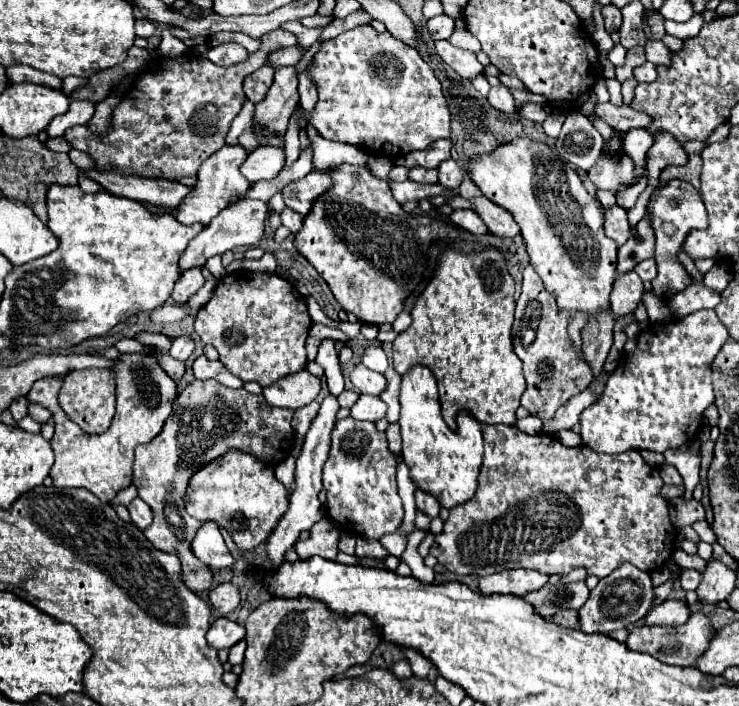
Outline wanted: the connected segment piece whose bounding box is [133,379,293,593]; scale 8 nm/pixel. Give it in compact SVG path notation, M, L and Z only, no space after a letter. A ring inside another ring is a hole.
M195 379L177 395L163 433L159 433L155 441L139 445L139 449L135 449L133 485L137 487L139 497L153 509L153 523L143 533L155 545L155 549L179 557L181 581L193 593L211 589L213 573L191 551L195 533L199 525L203 525L201 521L187 515L183 505L183 495L187 491L191 473L195 473L195 467L223 455L227 449L247 451L263 463L275 467L291 451L291 447L281 447L281 443L293 443L291 417L291 409L271 407L263 395L253 395L245 389L229 389L225 385L219 385L215 379Z

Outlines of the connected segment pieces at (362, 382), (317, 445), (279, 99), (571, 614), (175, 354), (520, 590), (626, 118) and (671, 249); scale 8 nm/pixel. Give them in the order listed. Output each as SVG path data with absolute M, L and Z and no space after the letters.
M361 363L353 367L349 379L351 379L355 391L367 393L367 395L379 395L385 389L385 385L387 385L387 381L385 381L385 377L381 373L371 373Z
M325 397L321 403L321 409L307 433L307 441L303 443L301 455L297 459L297 471L295 471L295 485L293 485L293 493L289 497L289 509L287 513L279 519L279 525L273 529L271 537L267 539L267 557L271 559L271 565L267 567L269 571L277 571L283 563L285 563L285 553L295 545L295 541L299 539L301 531L311 529L319 519L325 517L325 509L317 499L317 493L321 491L321 469L323 463L327 461L327 445L331 439L331 427L335 425L335 413L339 411L339 403L337 397Z
M279 67L267 97L255 105L253 131L259 147L269 143L269 135L285 137L293 107L299 103L295 67Z
M565 609L563 613L557 613L557 615L553 617L553 623L561 625L561 627L577 629L577 627L579 627L579 615L577 615L577 611L573 611L573 609Z
M177 337L173 339L173 347L169 351L169 355L177 361L187 361L193 353L193 341L189 337Z
M509 569L505 573L495 573L479 579L479 589L483 595L517 595L523 597L533 589L541 589L549 581L549 575L533 569Z
M597 103L593 109L593 115L599 117L601 121L605 121L607 125L611 125L615 131L619 133L627 133L633 127L649 127L653 117L649 117L649 113L645 111L635 111L629 105L623 107L615 107L613 103Z
M671 179L661 189L653 191L649 205L647 205L647 215L649 215L651 227L655 231L655 257L653 259L657 261L657 269L659 269L657 277L651 281L653 293L657 297L661 297L663 301L669 301L675 293L683 291L687 285L693 283L691 277L687 275L687 271L683 269L683 265L679 263L677 255L681 251L683 237L687 237L687 233L691 229L701 229L707 225L707 211L691 183Z

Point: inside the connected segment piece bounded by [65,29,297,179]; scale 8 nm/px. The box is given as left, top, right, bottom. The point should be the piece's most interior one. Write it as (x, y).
(178, 112)

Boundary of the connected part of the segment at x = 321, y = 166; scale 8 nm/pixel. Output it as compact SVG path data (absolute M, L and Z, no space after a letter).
M307 129L307 135L313 143L313 165L317 171L331 171L337 169L343 163L357 165L357 167L367 167L367 151L353 147L353 145L343 145L343 143L333 143L327 139L321 139L315 129Z

